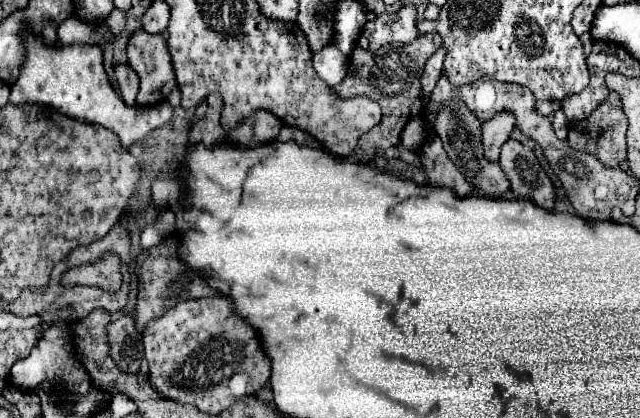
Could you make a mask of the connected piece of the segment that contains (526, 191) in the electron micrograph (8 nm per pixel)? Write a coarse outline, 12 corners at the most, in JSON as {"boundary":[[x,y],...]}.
{"boundary":[[514,139],[500,167],[514,197],[554,209],[554,183],[532,147]]}

